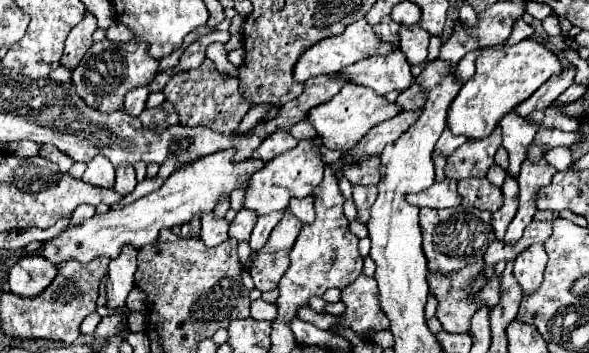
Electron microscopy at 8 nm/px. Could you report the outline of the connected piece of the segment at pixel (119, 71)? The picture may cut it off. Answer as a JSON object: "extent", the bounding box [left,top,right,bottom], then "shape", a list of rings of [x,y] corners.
{"extent":[72,40,158,112],"shape":[[[102,40],[98,44],[92,44],[92,48],[82,58],[80,66],[72,74],[72,82],[76,86],[78,96],[86,100],[92,108],[98,108],[100,112],[116,112],[122,110],[124,94],[138,86],[148,86],[158,70],[158,60],[150,58],[148,44],[146,42],[112,42]]]}

